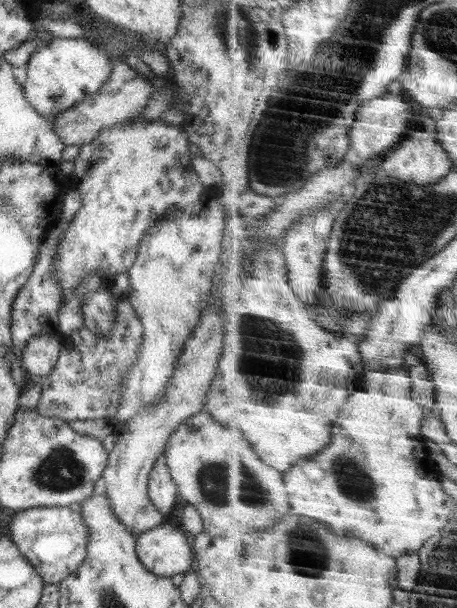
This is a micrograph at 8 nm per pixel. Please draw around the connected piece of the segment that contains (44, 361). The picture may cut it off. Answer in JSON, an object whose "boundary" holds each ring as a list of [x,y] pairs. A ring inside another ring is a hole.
{"boundary":[[[49,333],[47,336],[33,337],[23,347],[21,363],[28,377],[48,376],[61,352],[63,335],[61,333]]]}

